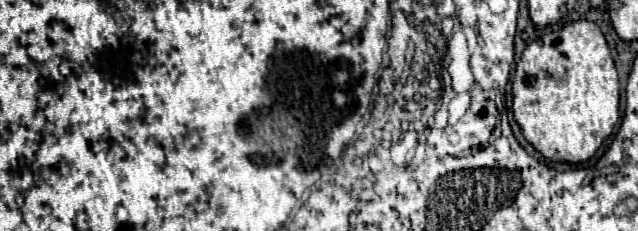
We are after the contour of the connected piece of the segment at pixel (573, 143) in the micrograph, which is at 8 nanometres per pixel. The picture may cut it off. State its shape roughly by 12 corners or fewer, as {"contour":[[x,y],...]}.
{"contour":[[595,22],[525,48],[513,116],[547,160],[585,162],[619,120]]}

